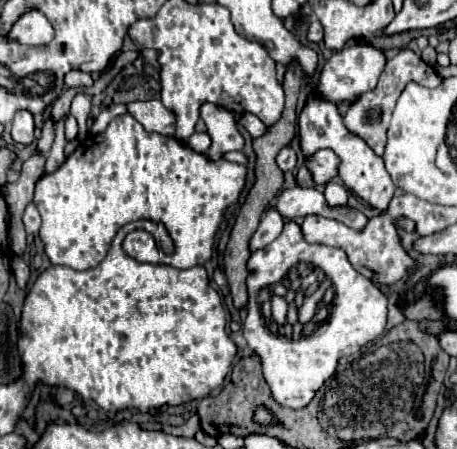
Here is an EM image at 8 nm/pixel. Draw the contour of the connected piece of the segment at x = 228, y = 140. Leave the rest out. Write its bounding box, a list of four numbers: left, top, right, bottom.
[200,104,244,160]

